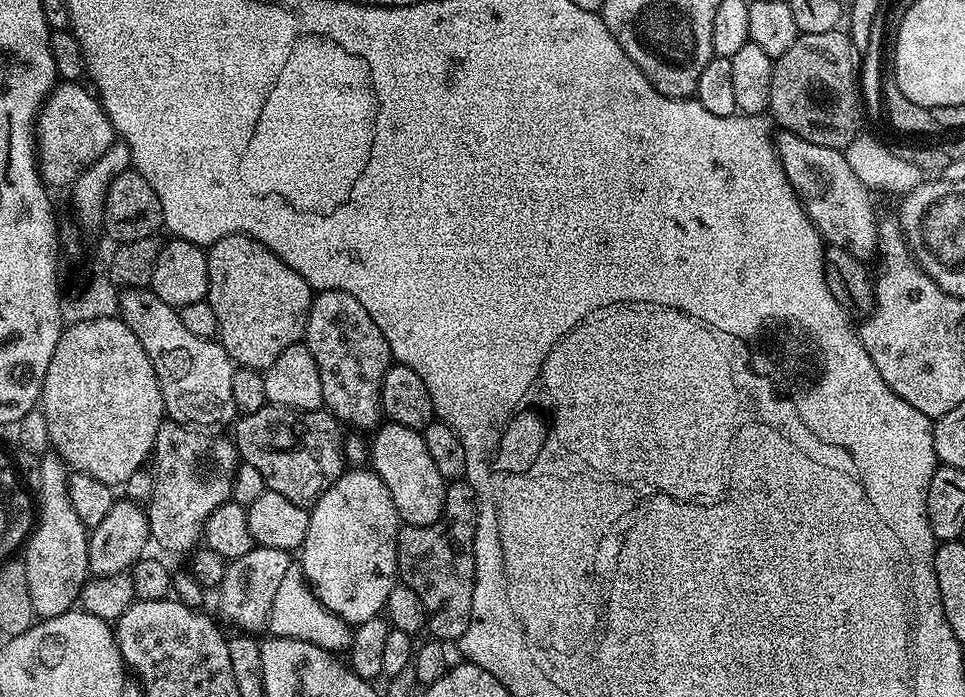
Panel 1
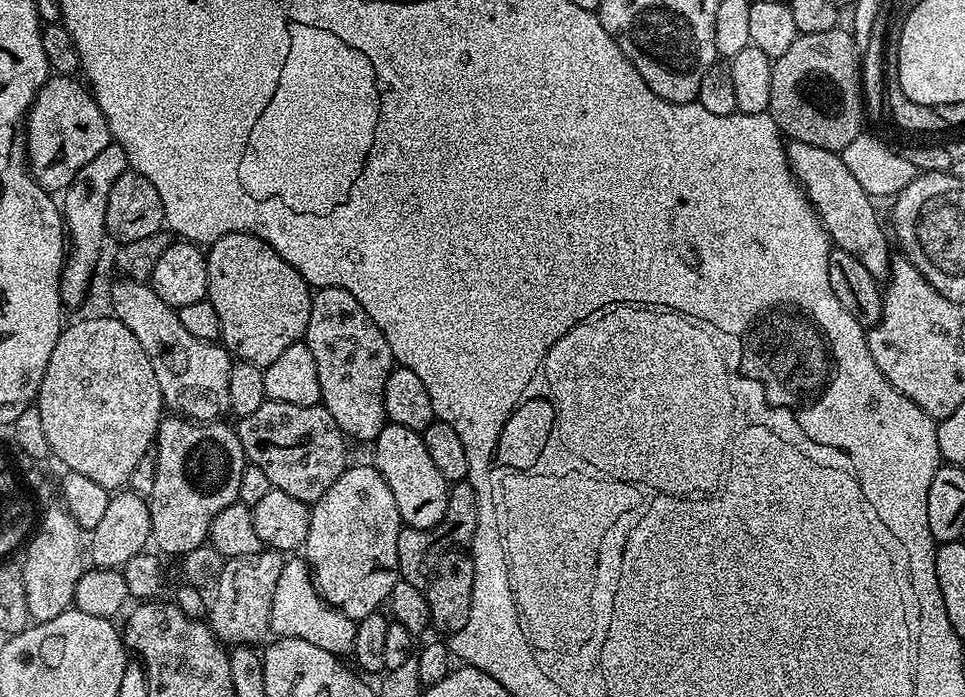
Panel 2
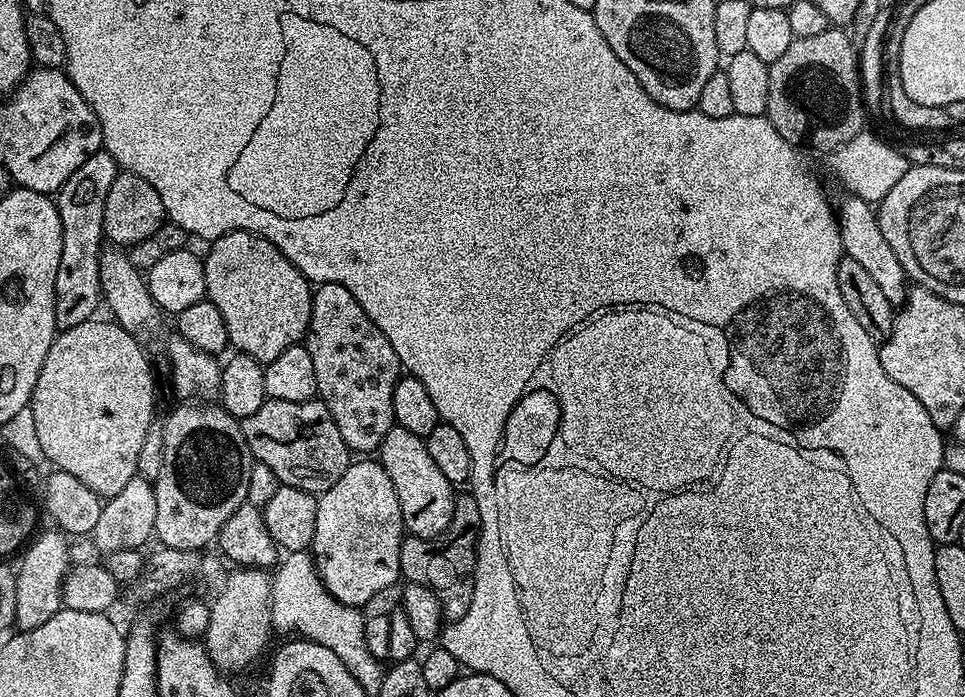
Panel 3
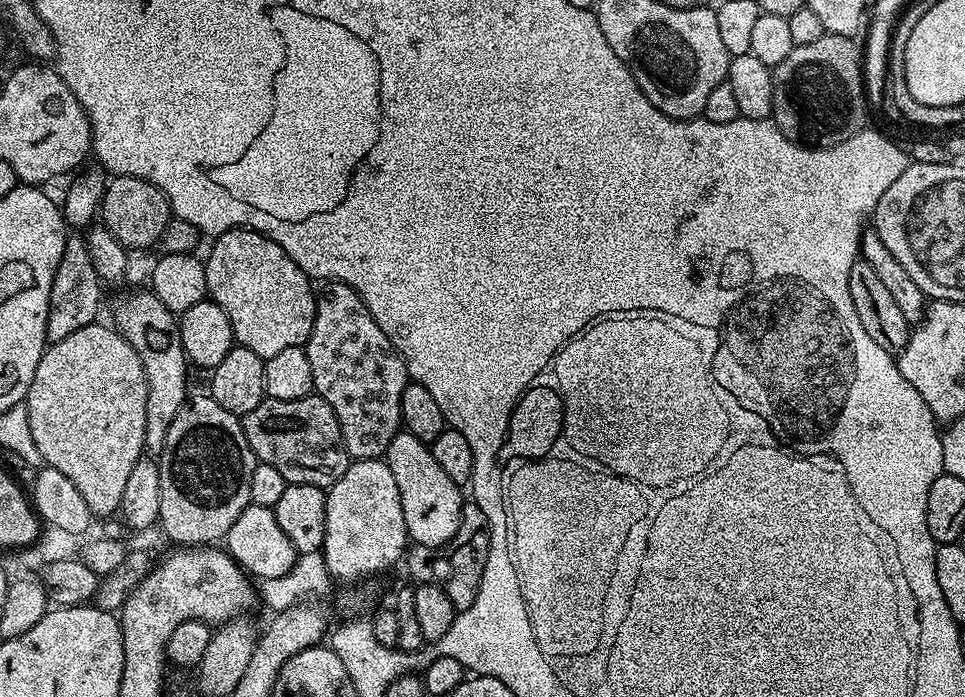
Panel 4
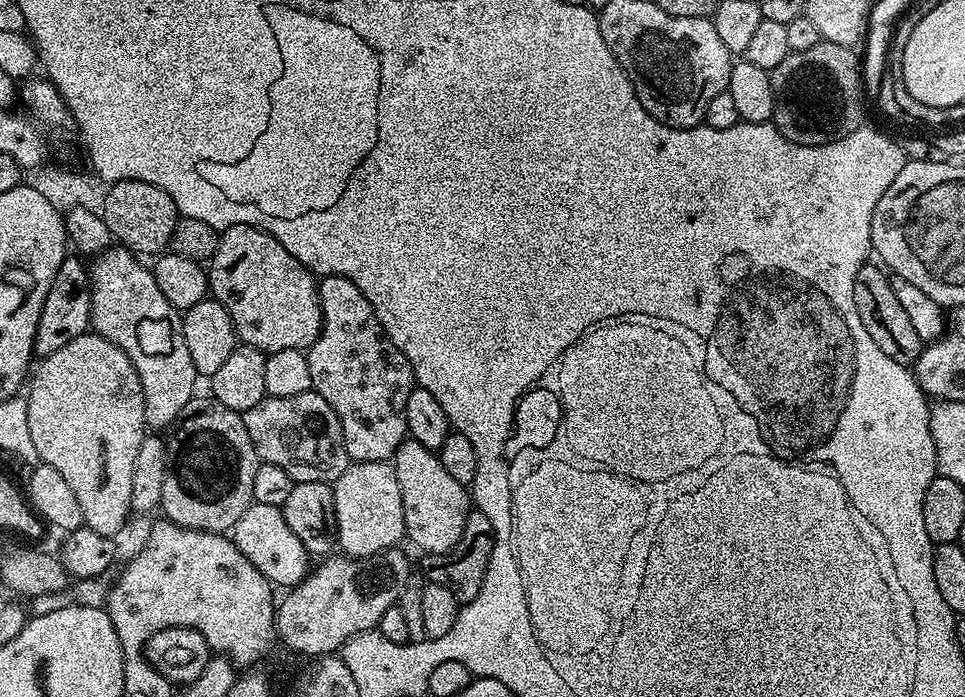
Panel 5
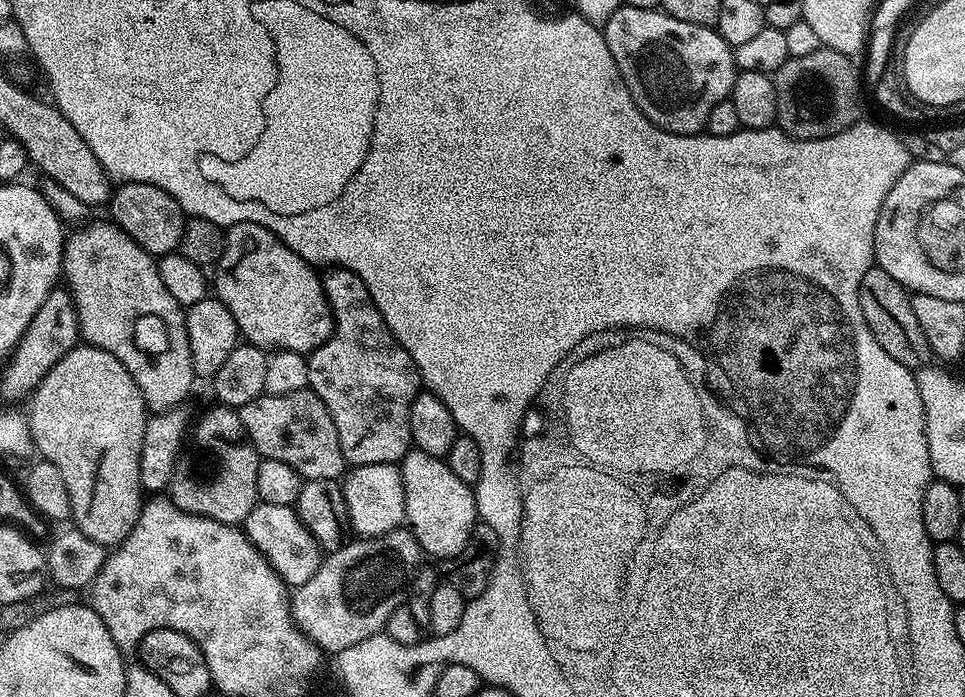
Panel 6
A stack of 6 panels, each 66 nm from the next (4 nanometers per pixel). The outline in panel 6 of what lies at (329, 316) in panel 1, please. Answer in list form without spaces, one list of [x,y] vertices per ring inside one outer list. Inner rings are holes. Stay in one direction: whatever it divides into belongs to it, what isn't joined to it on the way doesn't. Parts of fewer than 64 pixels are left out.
[[[329,267],[323,273],[322,279],[328,305],[332,308],[332,333],[325,344],[315,348],[308,356],[308,387],[312,389],[315,396],[322,398],[326,410],[330,410],[330,418],[334,418],[334,426],[338,429],[338,443],[342,446],[342,454],[349,465],[358,468],[374,466],[375,464],[399,465],[406,453],[413,447],[412,435],[410,434],[410,406],[416,395],[422,391],[420,372],[414,366],[414,358],[410,358],[410,354],[406,354],[404,347],[397,342],[396,335],[386,326],[374,298],[370,298],[370,290],[366,290],[366,282],[362,282],[362,278],[358,278],[358,274],[345,268]]]

